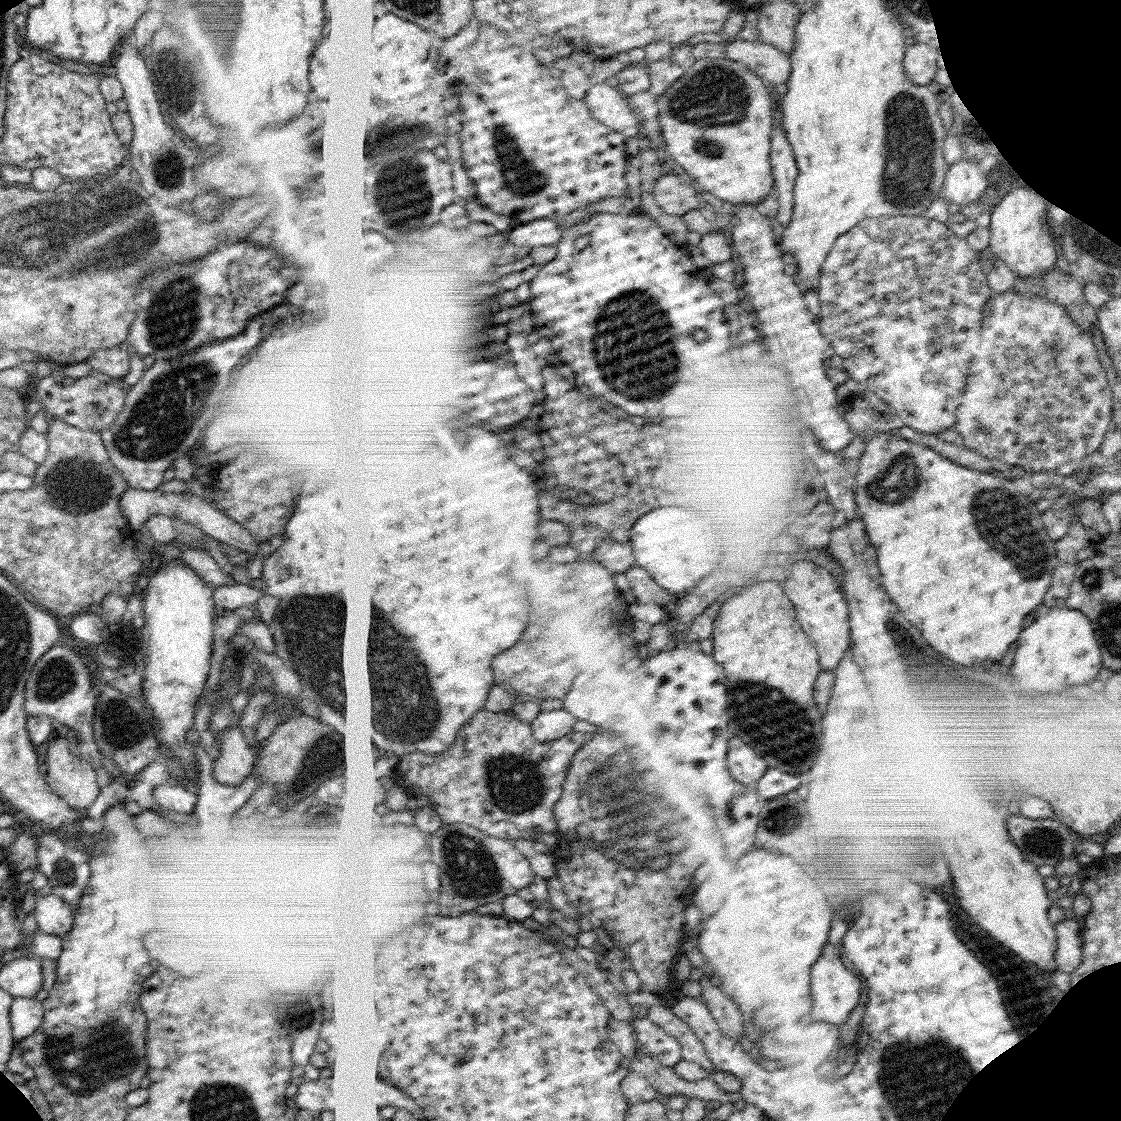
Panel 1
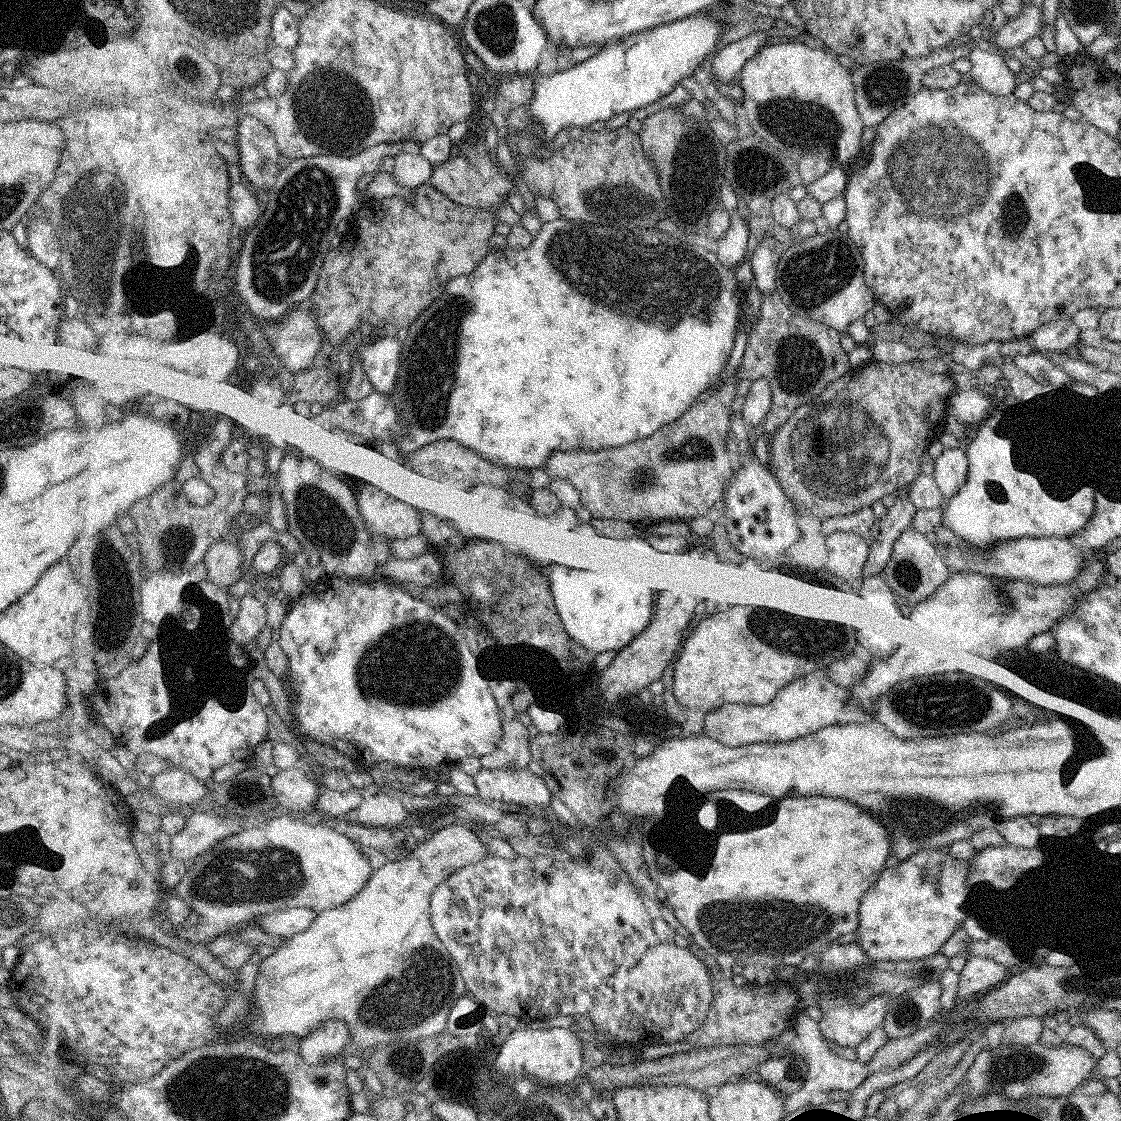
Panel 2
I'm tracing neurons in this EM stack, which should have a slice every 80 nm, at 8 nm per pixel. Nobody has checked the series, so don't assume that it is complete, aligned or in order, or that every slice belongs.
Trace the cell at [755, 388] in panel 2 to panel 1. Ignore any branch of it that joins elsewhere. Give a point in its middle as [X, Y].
[552, 725]

